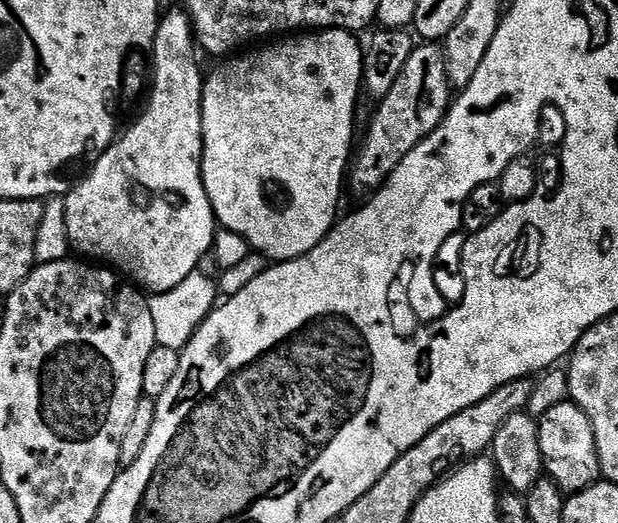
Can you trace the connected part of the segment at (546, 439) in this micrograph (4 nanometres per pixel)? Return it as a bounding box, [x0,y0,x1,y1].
[538,401,602,495]

